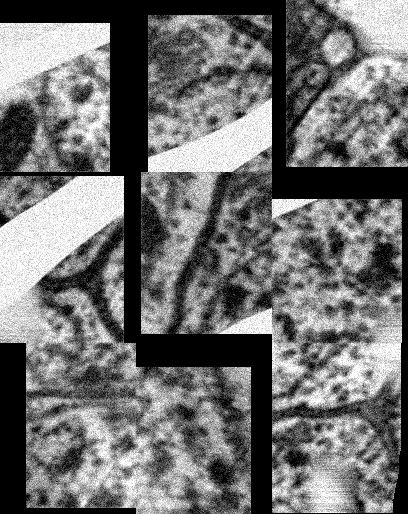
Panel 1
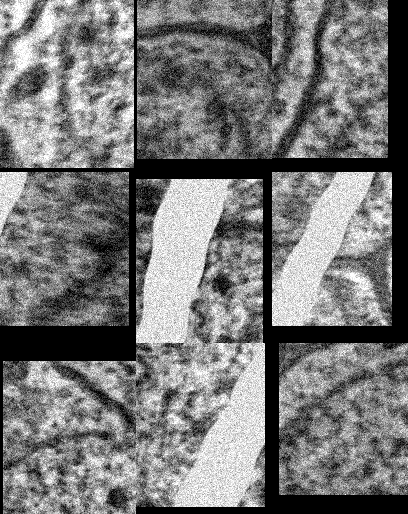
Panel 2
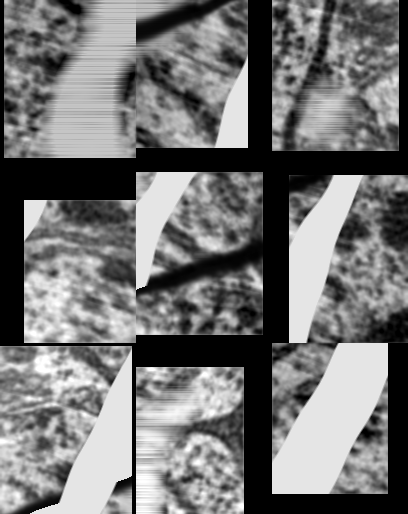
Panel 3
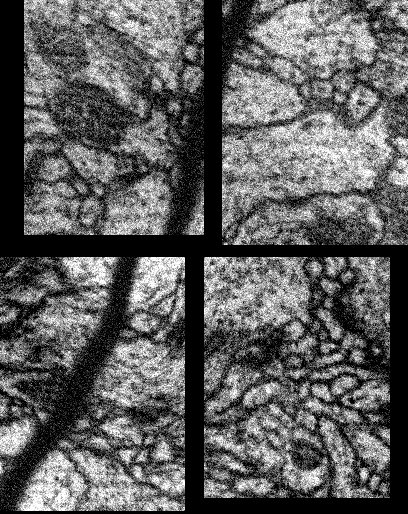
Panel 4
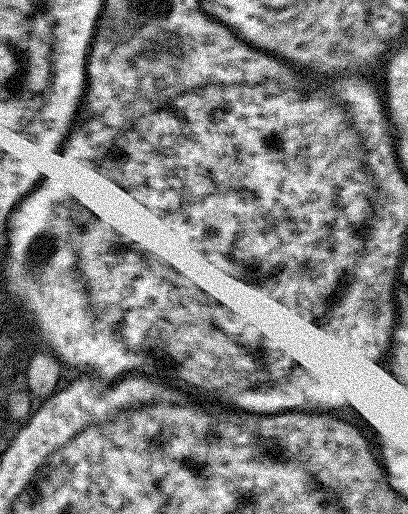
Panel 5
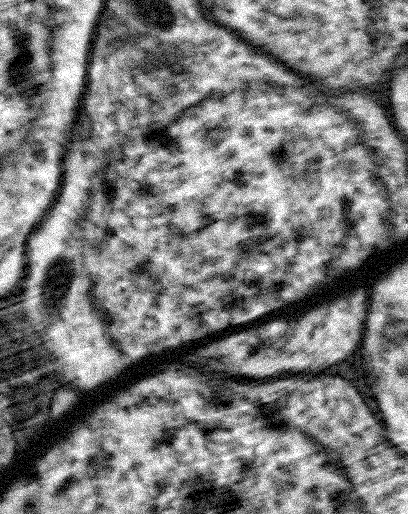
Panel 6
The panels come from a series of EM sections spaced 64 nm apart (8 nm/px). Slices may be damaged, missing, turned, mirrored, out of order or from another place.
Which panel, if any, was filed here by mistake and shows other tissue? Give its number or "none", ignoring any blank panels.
4

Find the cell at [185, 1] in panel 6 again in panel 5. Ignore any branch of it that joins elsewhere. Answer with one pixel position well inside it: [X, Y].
[248, 230]

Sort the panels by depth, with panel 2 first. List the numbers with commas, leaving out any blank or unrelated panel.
2, 5, 6, 1, 3

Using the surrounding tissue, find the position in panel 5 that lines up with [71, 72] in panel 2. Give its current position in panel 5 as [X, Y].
[85, 240]

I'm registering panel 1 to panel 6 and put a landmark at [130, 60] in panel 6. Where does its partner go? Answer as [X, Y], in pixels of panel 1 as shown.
[257, 201]

